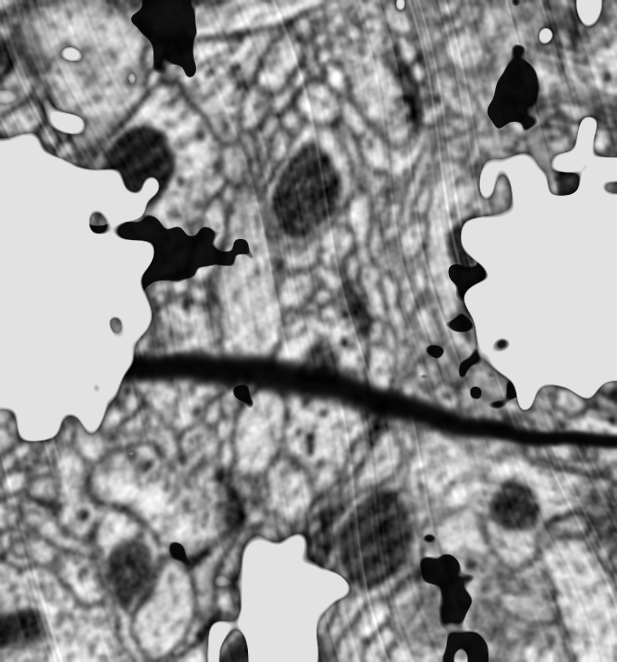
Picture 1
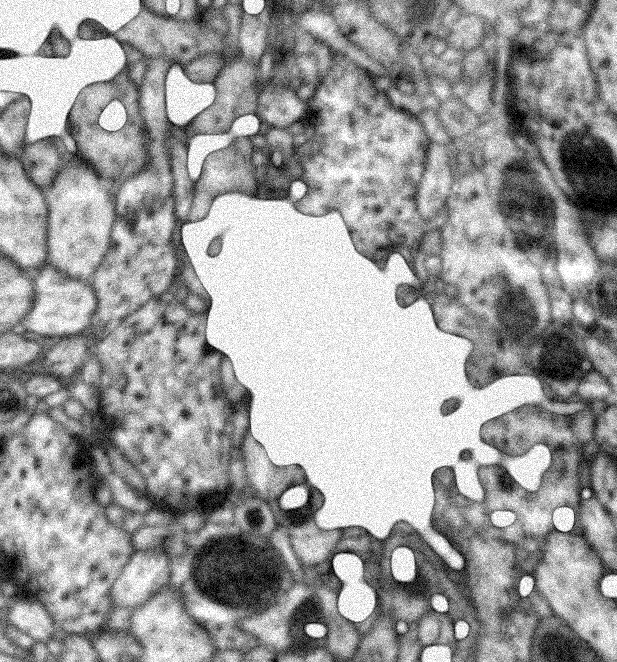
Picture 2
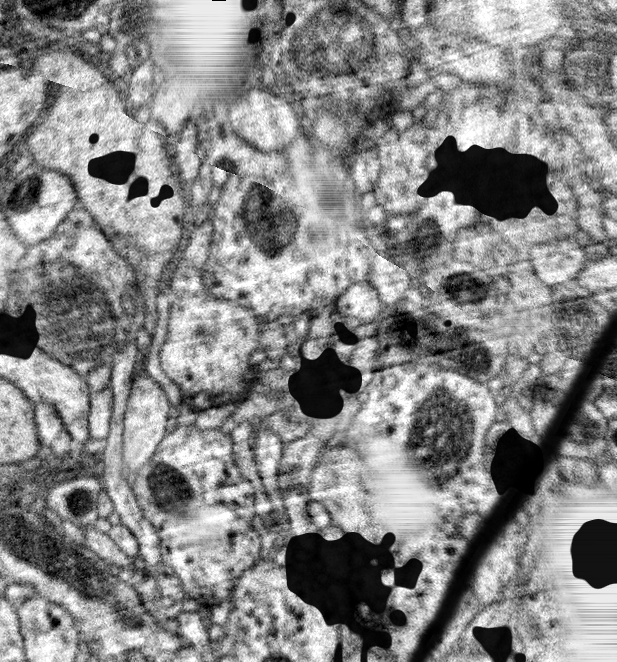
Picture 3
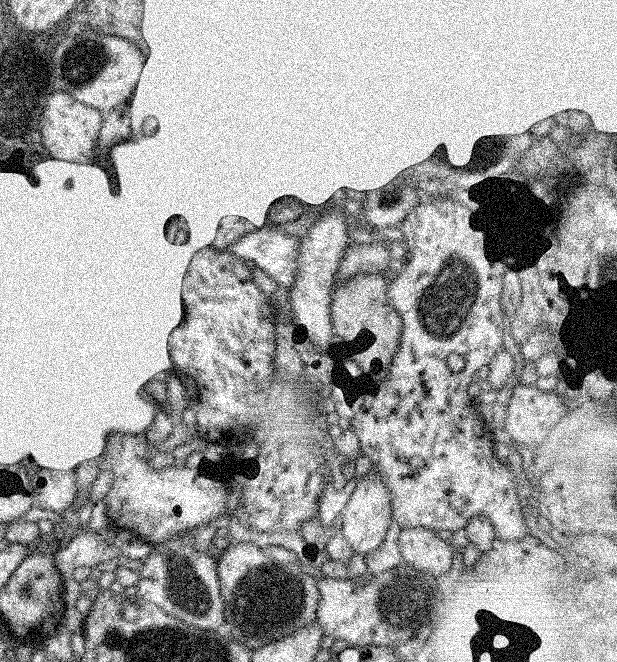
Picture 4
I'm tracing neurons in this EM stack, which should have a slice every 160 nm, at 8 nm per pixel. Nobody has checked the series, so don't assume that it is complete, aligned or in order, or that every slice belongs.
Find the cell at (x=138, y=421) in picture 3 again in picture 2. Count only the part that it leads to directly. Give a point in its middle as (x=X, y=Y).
(x=82, y=219)

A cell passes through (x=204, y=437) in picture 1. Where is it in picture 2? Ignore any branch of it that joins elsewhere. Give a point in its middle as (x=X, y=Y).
(x=230, y=577)

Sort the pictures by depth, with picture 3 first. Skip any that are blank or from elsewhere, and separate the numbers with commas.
3, 4, 1, 2

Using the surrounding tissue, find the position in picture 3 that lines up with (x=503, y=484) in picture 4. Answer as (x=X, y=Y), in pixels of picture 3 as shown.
(x=470, y=615)

